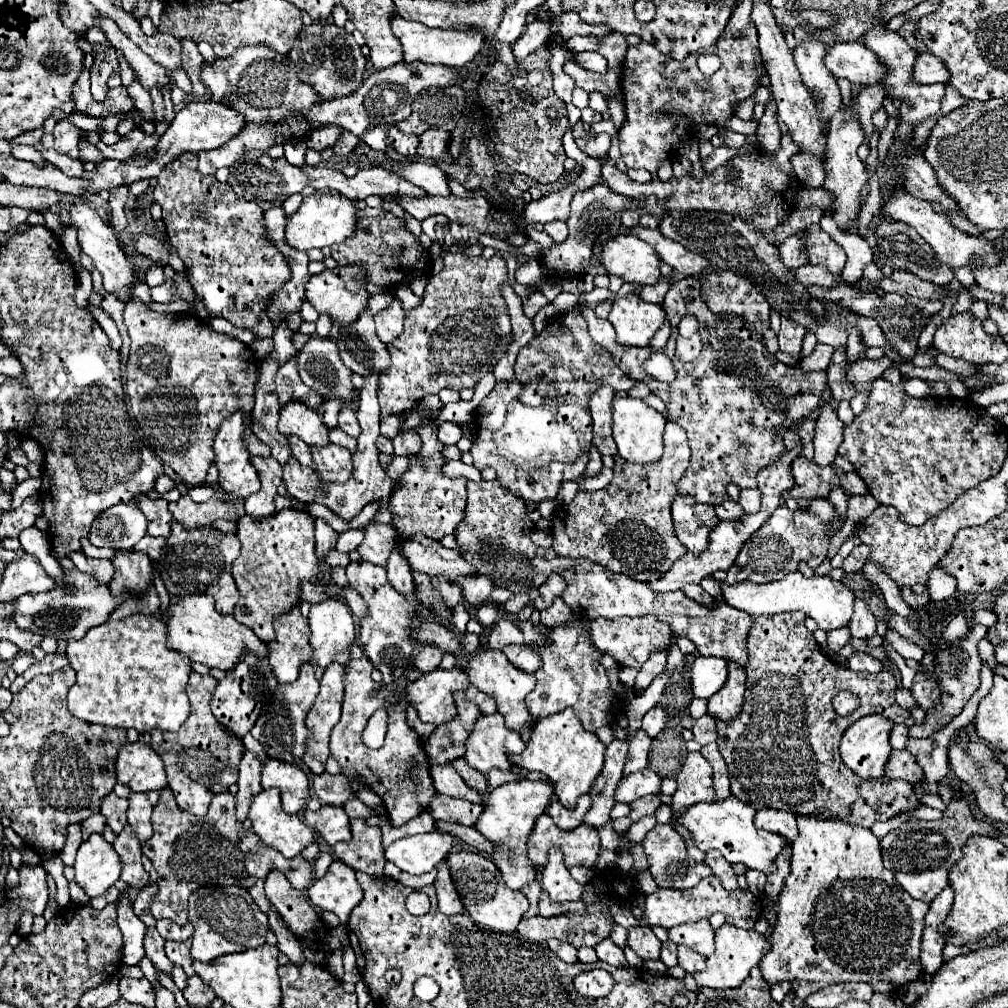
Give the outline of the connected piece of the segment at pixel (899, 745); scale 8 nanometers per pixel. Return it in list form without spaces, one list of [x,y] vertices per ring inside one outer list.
[[[901,723],[901,725],[895,725],[889,733],[889,743],[893,749],[903,749],[905,747],[905,741],[907,741],[907,727]]]

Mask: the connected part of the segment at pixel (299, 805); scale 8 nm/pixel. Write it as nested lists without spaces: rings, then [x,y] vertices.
[[[269,759],[261,769],[261,787],[277,787],[281,791],[283,809],[287,813],[299,813],[309,799],[309,779],[307,775],[285,761]]]

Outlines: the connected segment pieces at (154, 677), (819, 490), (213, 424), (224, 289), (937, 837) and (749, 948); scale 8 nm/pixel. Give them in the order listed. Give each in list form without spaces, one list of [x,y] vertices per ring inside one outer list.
[[[135,613],[125,619],[107,621],[99,627],[89,629],[79,641],[67,641],[65,655],[77,673],[77,681],[71,685],[67,695],[69,711],[75,717],[109,727],[133,727],[139,733],[151,729],[177,731],[189,717],[189,699],[185,685],[191,673],[191,661],[187,655],[167,647],[167,625],[159,615]]]
[[[799,457],[795,459],[793,477],[795,477],[795,489],[787,491],[787,497],[793,499],[819,499],[829,497],[833,487],[843,487],[849,495],[863,495],[867,493],[867,487],[863,479],[857,475],[857,483],[851,483],[847,475],[837,475],[833,467],[819,469],[813,461]]]
[[[131,299],[125,307],[123,317],[131,337],[131,351],[125,363],[125,392],[131,401],[131,411],[139,427],[143,429],[155,457],[169,465],[185,485],[197,487],[205,481],[207,471],[213,463],[215,455],[211,445],[219,431],[219,425],[235,411],[243,411],[245,417],[251,415],[255,383],[259,379],[259,359],[249,349],[249,345],[231,335],[213,331],[211,325],[197,315],[155,313],[143,301]]]
[[[183,153],[163,169],[163,173],[155,179],[153,201],[163,207],[169,243],[183,259],[189,273],[189,283],[203,297],[207,311],[213,317],[231,321],[235,327],[253,331],[259,339],[271,337],[275,329],[267,313],[263,313],[263,305],[267,305],[267,297],[279,289],[283,281],[287,281],[289,271],[283,255],[263,237],[263,209],[255,201],[245,201],[235,195],[231,185],[219,183],[215,175],[201,175],[197,171],[197,153]]]
[[[959,793],[953,795],[951,803],[947,805],[945,813],[937,821],[919,821],[911,819],[903,823],[897,829],[891,829],[881,839],[881,855],[883,865],[889,869],[897,883],[915,899],[921,899],[925,903],[931,903],[935,895],[941,893],[943,887],[947,887],[947,873],[959,861],[961,847],[971,835],[989,835],[989,829],[983,821],[977,821],[967,805],[967,799]]]
[[[723,923],[717,931],[715,931],[715,953],[711,957],[707,957],[707,969],[697,973],[695,979],[701,987],[713,987],[713,989],[735,989],[739,987],[745,977],[749,975],[749,971],[759,965],[761,957],[767,953],[771,945],[767,945],[767,935],[759,935],[755,929],[745,931],[739,929],[735,925]]]

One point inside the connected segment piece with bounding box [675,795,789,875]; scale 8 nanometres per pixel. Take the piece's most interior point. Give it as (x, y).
(727, 826)

